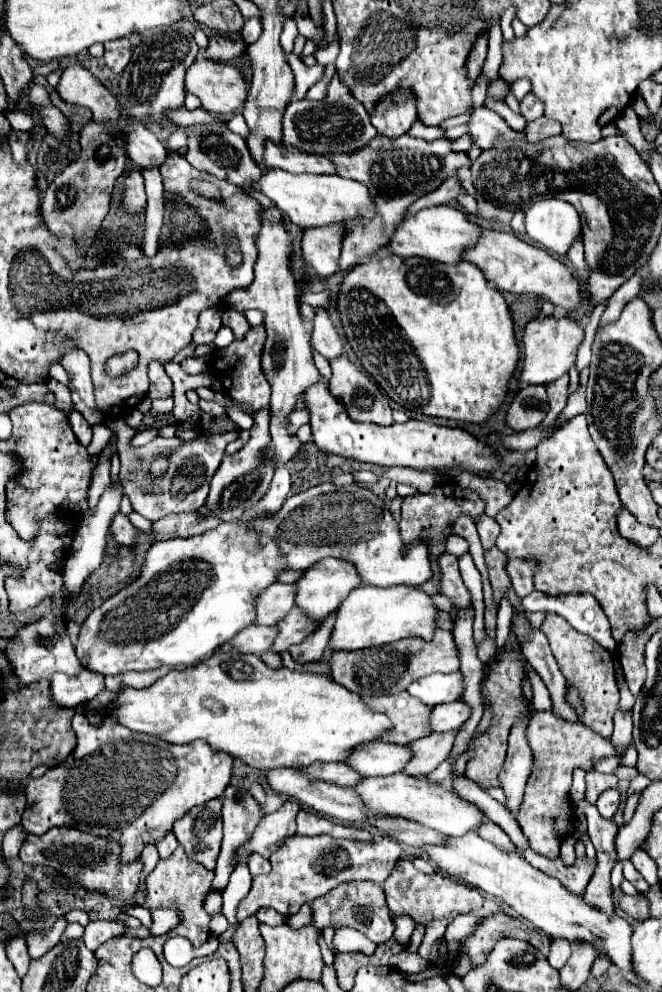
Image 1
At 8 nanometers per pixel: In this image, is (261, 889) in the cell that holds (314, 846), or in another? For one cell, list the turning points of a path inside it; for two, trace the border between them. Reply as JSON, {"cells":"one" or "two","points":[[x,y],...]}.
{"cells":"one","points":[[280,891]]}

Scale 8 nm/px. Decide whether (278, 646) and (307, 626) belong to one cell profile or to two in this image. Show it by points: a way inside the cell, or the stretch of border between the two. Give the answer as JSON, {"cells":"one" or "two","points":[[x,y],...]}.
{"cells":"one","points":[[291,628]]}

